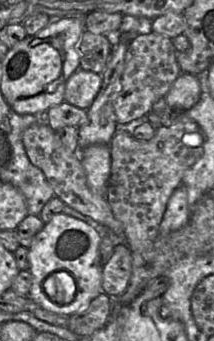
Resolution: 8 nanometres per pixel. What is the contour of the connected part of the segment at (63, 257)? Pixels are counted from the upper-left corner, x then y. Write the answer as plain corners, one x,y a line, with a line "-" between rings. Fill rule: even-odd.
62,212
53,216
34,236
32,244
28,248
29,271
32,274
29,298
42,309
58,315
70,316
85,309
94,298
104,293
102,286
103,266
99,256
101,240
99,233
88,223
-
58,271
69,272
76,283
75,297
67,305
58,305
52,301
43,288
43,283
48,276

